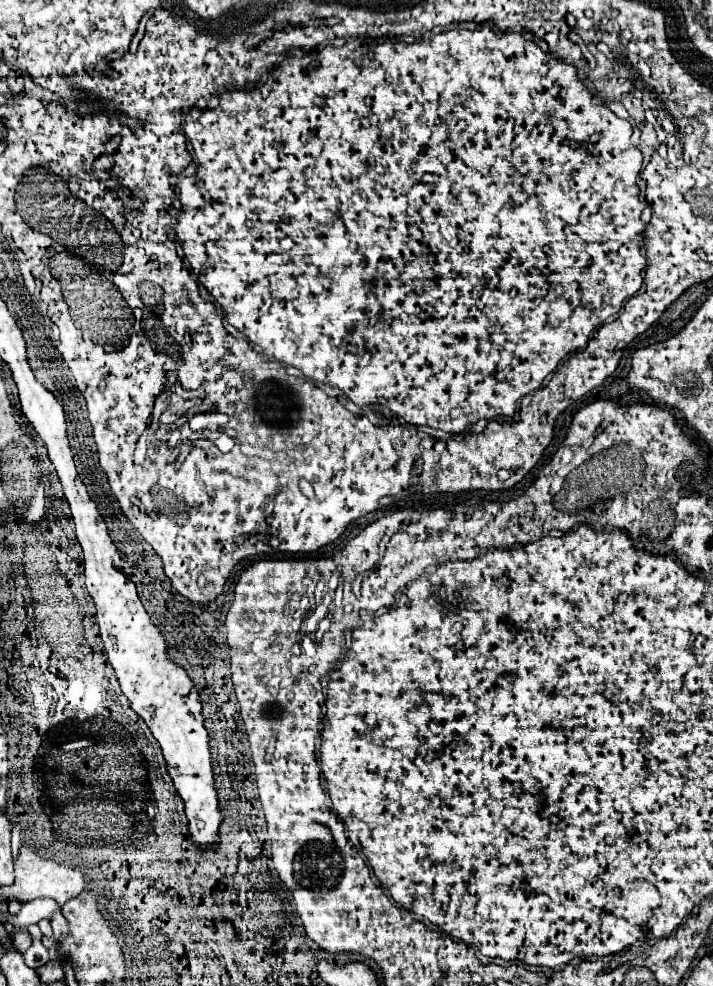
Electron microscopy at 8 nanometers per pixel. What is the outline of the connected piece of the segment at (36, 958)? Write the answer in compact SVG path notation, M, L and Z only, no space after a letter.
M32 924L32 926L28 926L28 930L30 930L30 934L32 934L32 946L24 952L24 960L26 960L32 968L38 968L38 966L46 964L46 962L50 960L50 956L48 956L46 946L42 944L42 932L40 932L40 928L38 928L36 924Z

